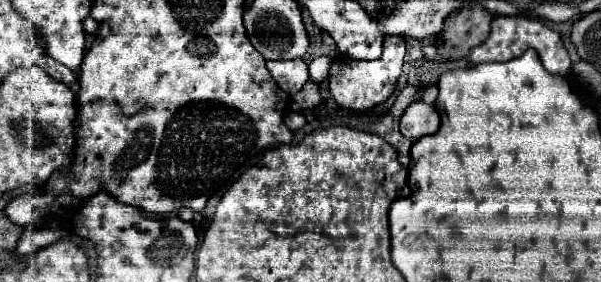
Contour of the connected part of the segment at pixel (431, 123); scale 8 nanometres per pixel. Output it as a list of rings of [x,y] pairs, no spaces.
[[[414,101],[412,105],[408,105],[400,119],[400,133],[412,143],[418,141],[420,137],[434,135],[438,127],[440,127],[440,117],[436,113],[436,107],[424,101]]]

